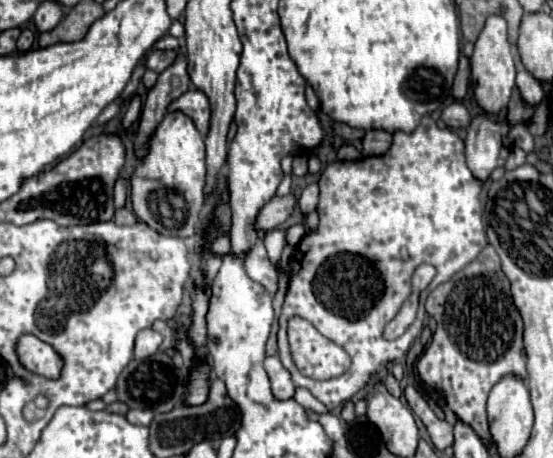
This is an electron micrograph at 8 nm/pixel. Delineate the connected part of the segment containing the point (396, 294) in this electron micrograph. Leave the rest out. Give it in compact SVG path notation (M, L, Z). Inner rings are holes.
M422 116L418 128L410 134L394 132L392 146L382 156L368 156L358 160L342 160L332 162L320 174L320 204L318 216L320 224L316 232L306 234L292 256L292 278L286 292L286 300L280 314L280 330L278 330L278 356L284 368L290 372L292 382L296 386L308 388L328 410L338 408L356 396L368 380L380 370L382 364L406 356L408 348L422 332L424 306L418 310L416 322L404 332L404 336L396 340L384 340L384 326L398 314L402 302L412 294L410 278L414 270L428 262L436 266L438 274L430 282L420 296L426 296L442 282L448 282L454 274L464 270L488 244L486 230L482 224L482 180L478 180L470 168L466 166L464 142L450 128L440 130L430 116ZM290 316L300 316L316 326L316 330L324 336L330 336L332 342L338 342L352 358L350 372L322 382L312 382L312 378L304 376L294 360L290 358L290 346L286 336L286 322Z

